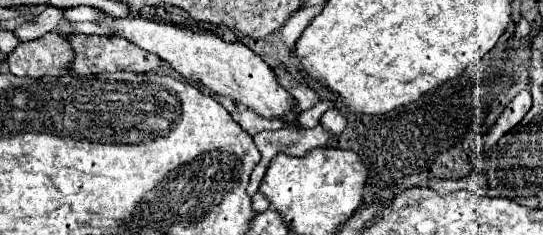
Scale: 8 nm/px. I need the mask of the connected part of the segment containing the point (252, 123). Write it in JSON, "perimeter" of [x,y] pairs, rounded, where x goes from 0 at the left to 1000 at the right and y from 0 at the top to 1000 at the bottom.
{"perimeter":[[[435,438],[435,447],[438,447],[438,481],[442,481],[438,523],[457,574],[471,574],[486,549],[508,557],[508,549],[523,540],[523,523],[516,523],[516,506],[479,506],[479,489],[471,489],[468,472],[457,472],[457,455],[449,455],[446,438]]]}

